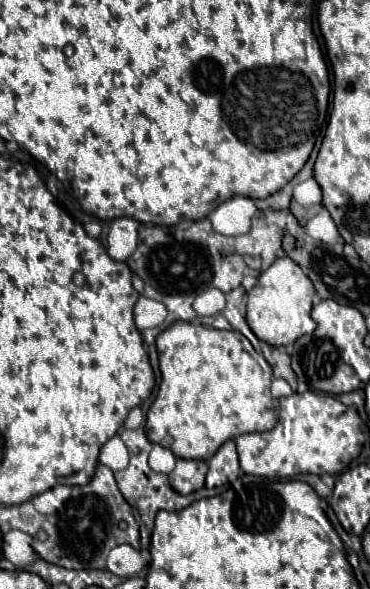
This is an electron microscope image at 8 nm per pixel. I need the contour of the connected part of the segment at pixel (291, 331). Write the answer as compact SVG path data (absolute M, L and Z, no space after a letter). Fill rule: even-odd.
M284 256L270 264L268 270L260 272L256 286L248 292L246 302L246 320L252 332L268 342L270 346L288 346L294 344L300 336L312 334L316 322L310 318L312 298L314 298L314 284L312 280L300 270L300 266Z

